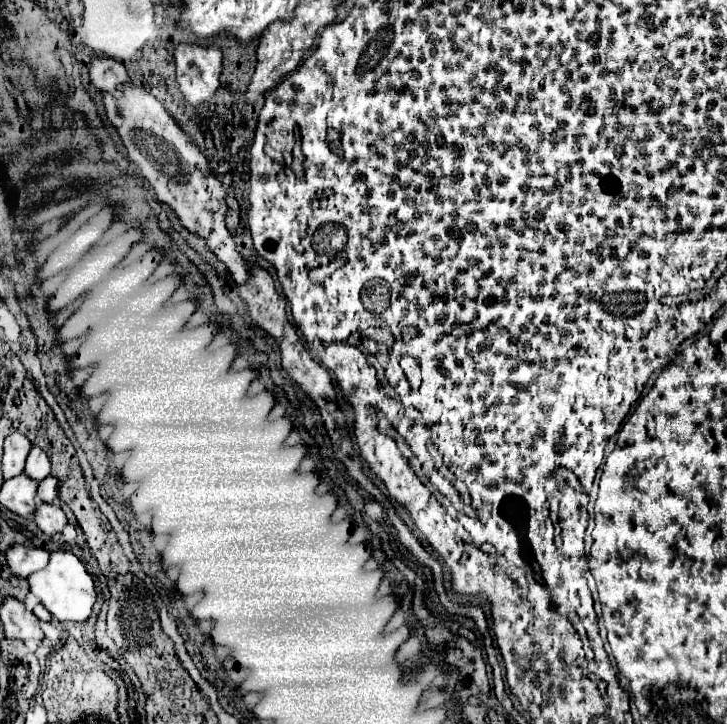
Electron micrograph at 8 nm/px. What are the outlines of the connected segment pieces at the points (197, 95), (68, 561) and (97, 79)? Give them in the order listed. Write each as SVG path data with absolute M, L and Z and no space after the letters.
M187 45L175 47L177 81L181 93L191 105L199 105L215 95L219 87L219 73L223 51L215 45Z
M71 551L51 553L49 565L41 571L35 571L27 581L29 581L31 593L37 595L41 599L41 603L47 607L47 611L53 617L57 617L59 621L79 623L79 621L89 619L89 615L93 611L93 605L95 605L95 599L97 599L95 583L91 579L91 575L87 573L85 565Z
M93 59L89 65L89 75L91 83L97 89L101 89L103 93L113 93L115 97L121 95L121 87L117 89L117 85L129 83L125 67L113 59Z

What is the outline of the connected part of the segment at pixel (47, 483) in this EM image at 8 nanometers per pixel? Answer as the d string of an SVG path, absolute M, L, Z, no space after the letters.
M49 475L47 479L43 479L39 483L39 493L37 495L41 497L43 503L53 503L59 497L59 479L53 477L53 475Z

